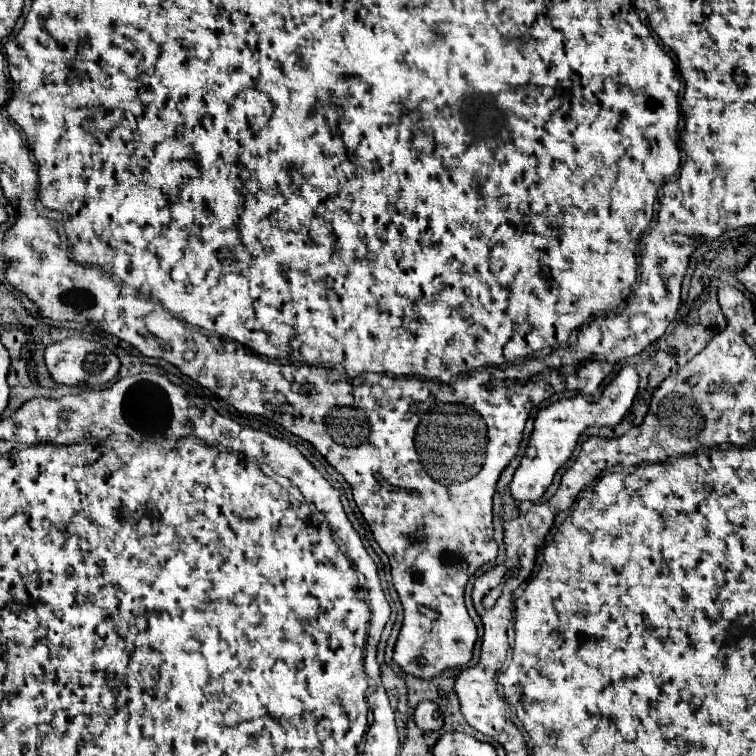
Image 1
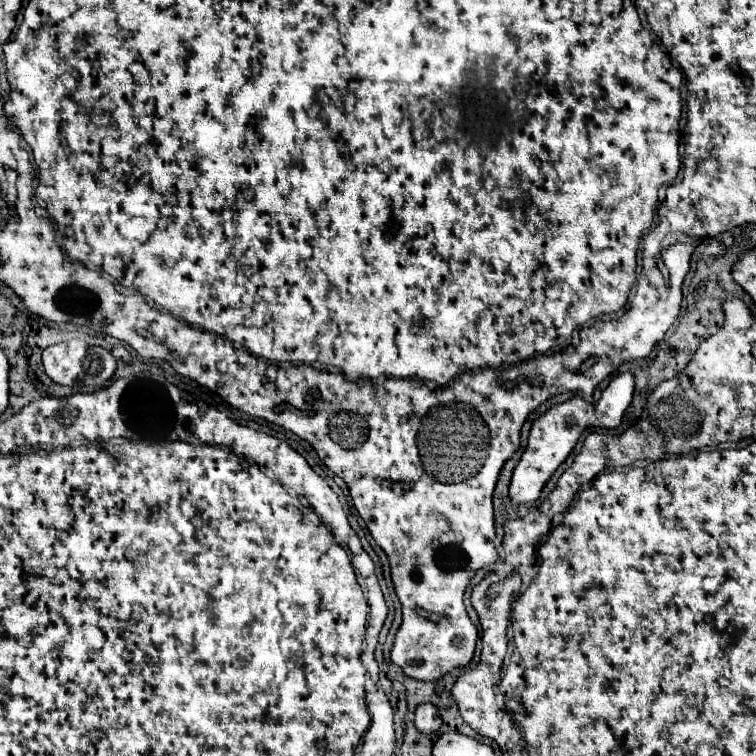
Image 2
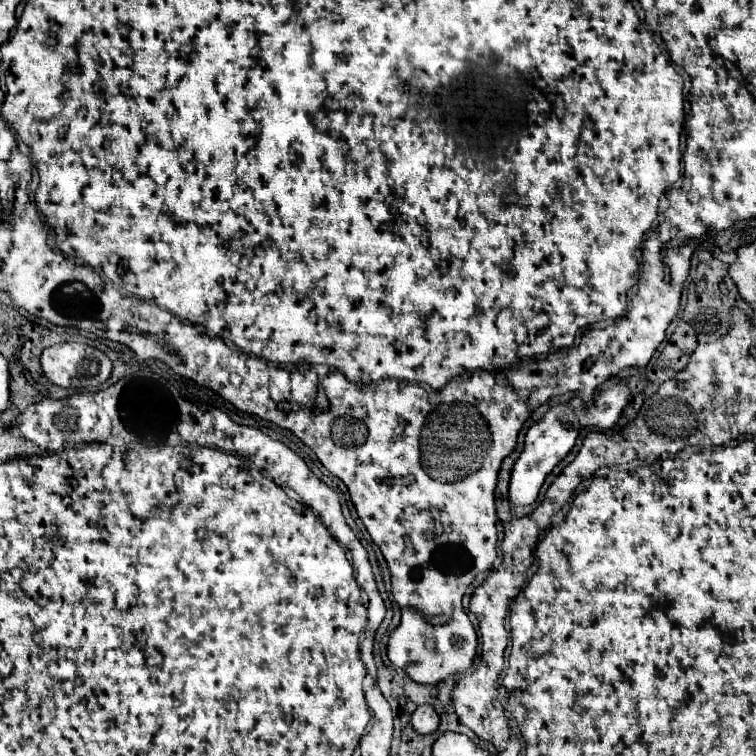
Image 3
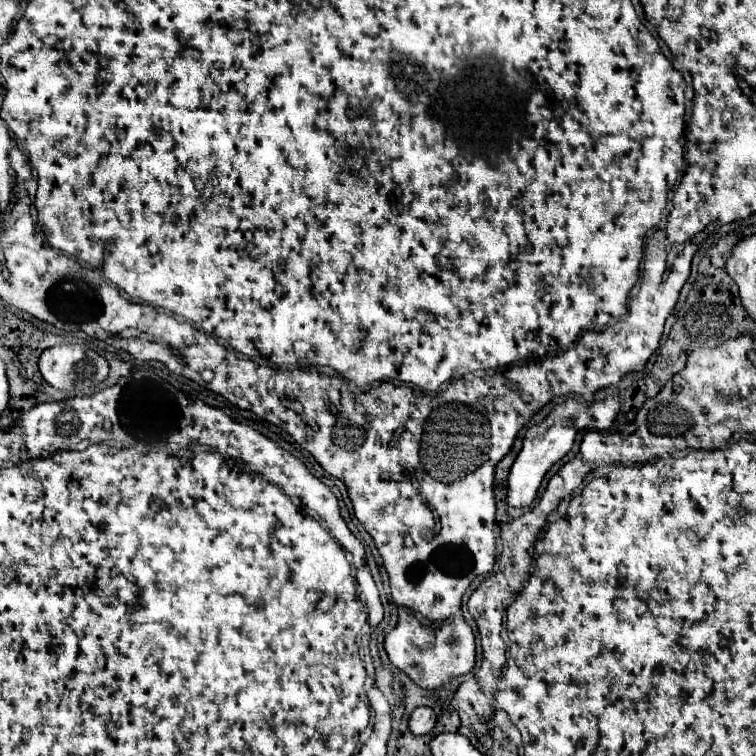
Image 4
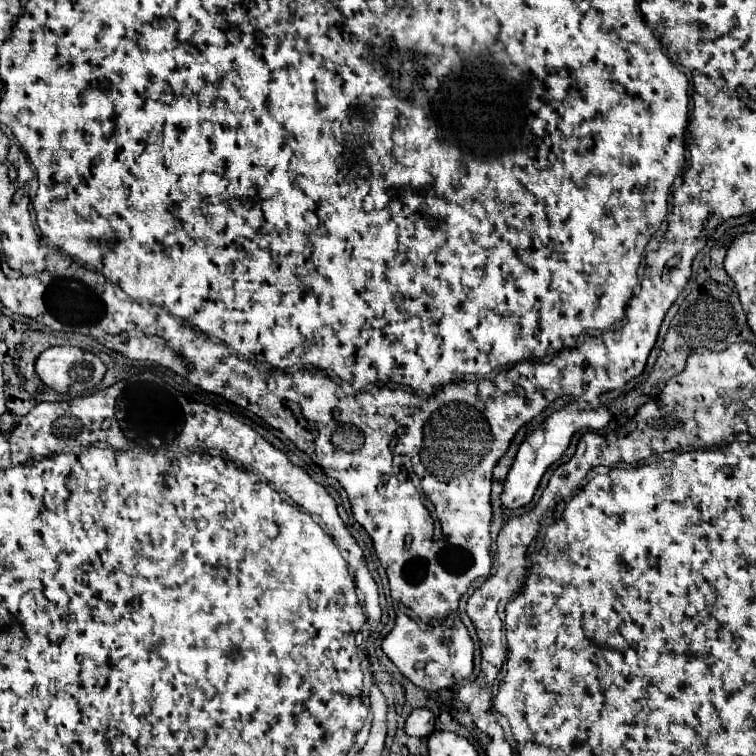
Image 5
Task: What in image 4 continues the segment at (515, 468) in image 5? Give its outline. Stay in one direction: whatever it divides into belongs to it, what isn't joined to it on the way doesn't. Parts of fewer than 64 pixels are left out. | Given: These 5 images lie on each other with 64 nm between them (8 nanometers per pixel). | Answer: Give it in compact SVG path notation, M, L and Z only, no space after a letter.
M608 394L604 400L589 405L576 398L570 398L566 402L554 406L552 412L544 418L544 422L530 426L524 436L524 446L522 446L516 462L510 468L508 496L506 496L508 506L530 506L538 494L544 474L560 458L564 458L570 452L578 432L583 429L606 430L606 428L610 428L618 410L620 410L620 396L618 394Z

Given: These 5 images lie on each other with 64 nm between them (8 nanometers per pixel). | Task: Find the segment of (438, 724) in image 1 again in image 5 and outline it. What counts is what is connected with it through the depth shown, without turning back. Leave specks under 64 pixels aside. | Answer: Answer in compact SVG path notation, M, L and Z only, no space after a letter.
M416 708L406 720L404 726L406 734L410 736L430 736L434 732L434 714L428 708Z

